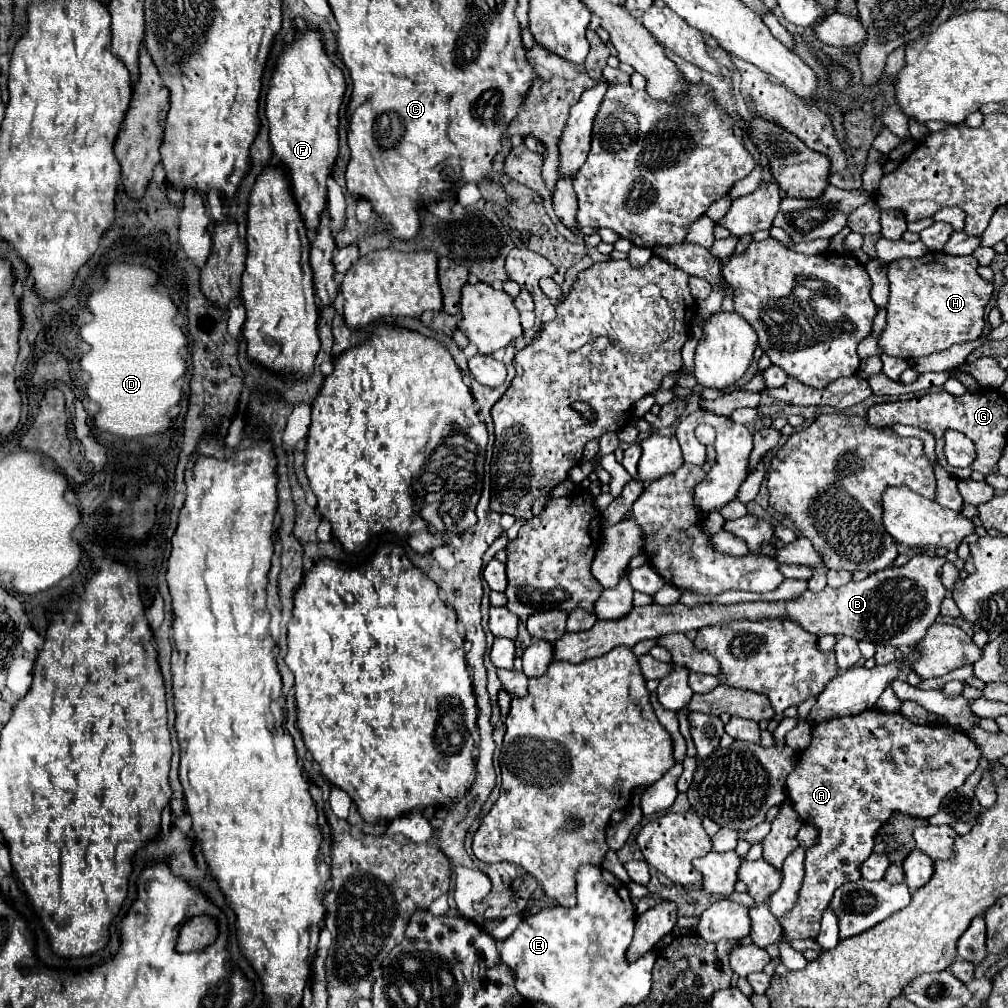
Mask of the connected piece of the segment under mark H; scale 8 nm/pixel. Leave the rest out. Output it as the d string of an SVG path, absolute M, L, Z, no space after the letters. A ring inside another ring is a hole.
M935 251L917 259L891 261L887 269L891 283L887 325L879 337L883 353L899 359L917 359L977 339L983 331L985 307L993 293L993 285L977 275L977 265L973 255L953 257Z

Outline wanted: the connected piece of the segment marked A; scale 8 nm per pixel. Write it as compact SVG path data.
M877 709L863 711L853 717L839 717L811 729L811 743L799 753L797 765L787 777L787 795L803 819L819 829L819 843L805 851L805 879L799 891L797 905L779 919L787 939L815 939L819 921L827 909L833 891L847 883L861 879L859 865L871 855L877 829L893 815L905 813L911 817L931 817L947 793L961 787L965 779L977 769L981 751L977 743L961 729L951 725L917 725L899 713L883 713Z

